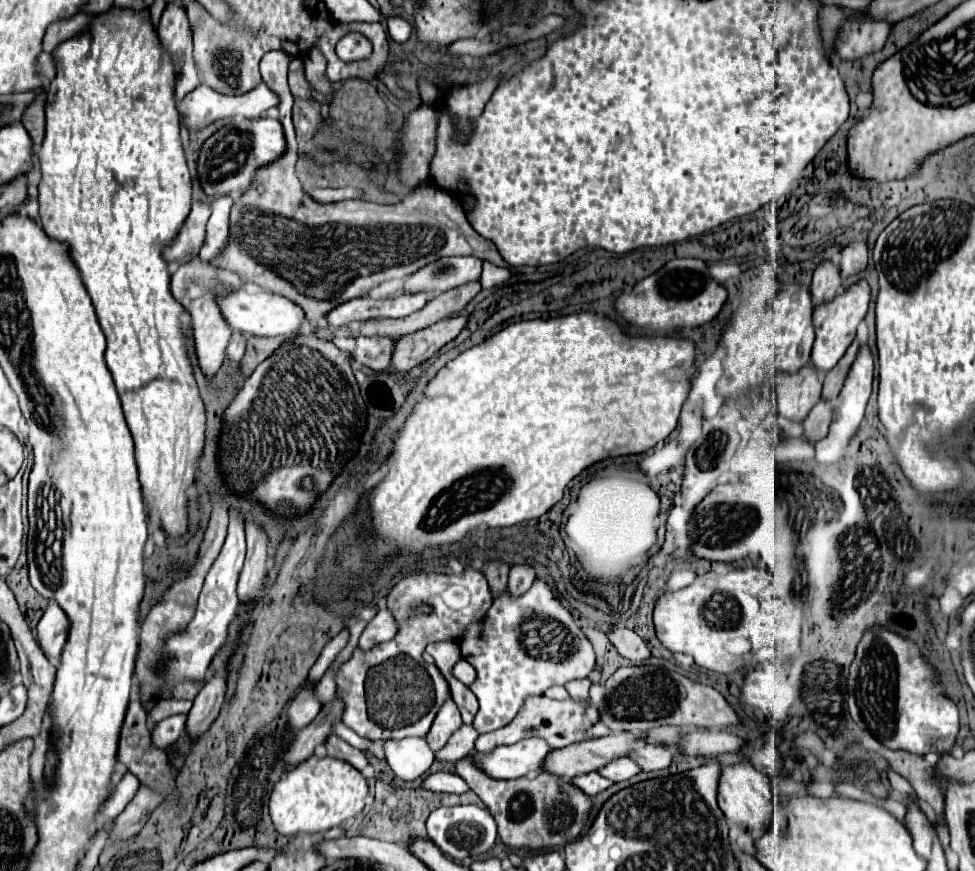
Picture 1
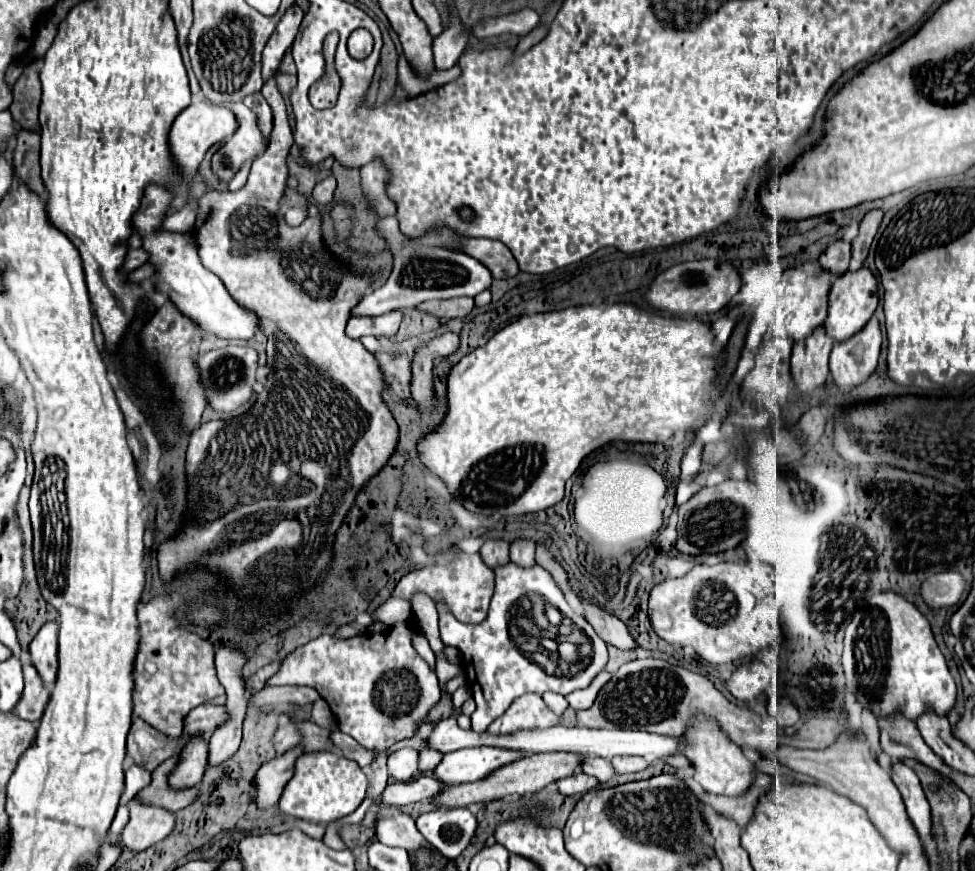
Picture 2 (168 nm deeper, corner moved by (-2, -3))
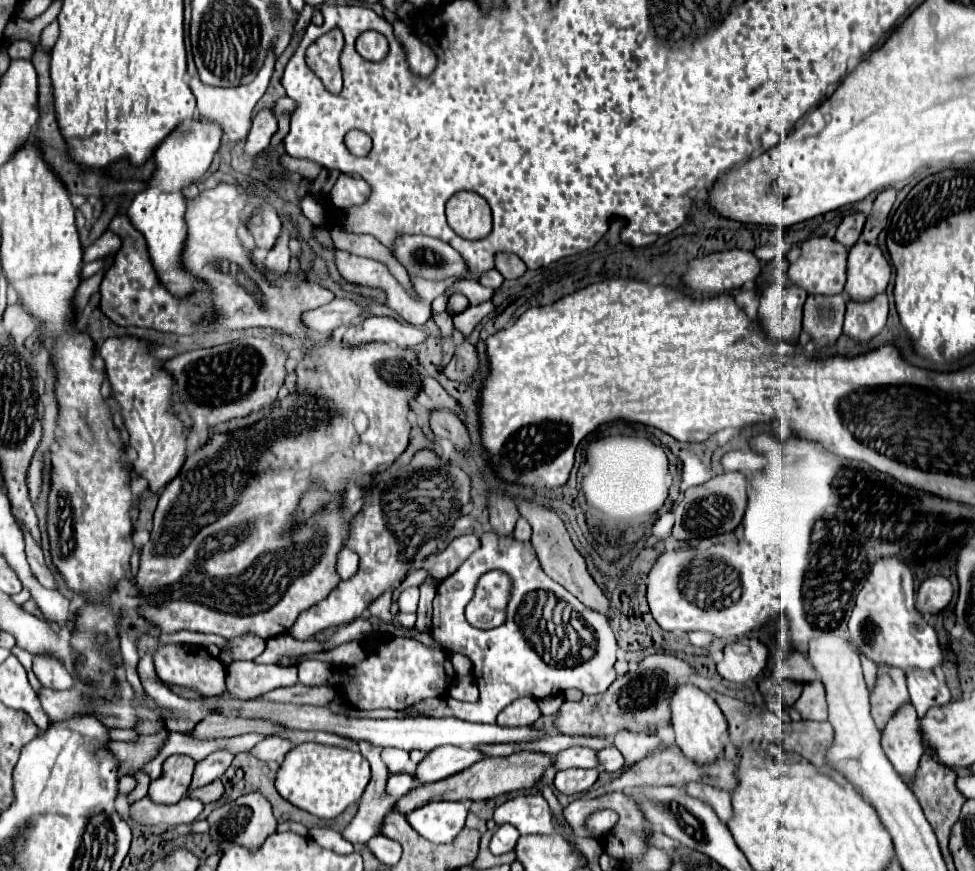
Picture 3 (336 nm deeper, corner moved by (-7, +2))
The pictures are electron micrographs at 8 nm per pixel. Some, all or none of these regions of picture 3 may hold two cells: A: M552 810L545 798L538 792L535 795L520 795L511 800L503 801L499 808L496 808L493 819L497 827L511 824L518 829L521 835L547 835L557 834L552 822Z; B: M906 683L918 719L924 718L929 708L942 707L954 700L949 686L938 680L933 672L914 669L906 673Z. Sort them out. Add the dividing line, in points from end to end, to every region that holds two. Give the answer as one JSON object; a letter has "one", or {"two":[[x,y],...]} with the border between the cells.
{"A":"one","B":"one"}

